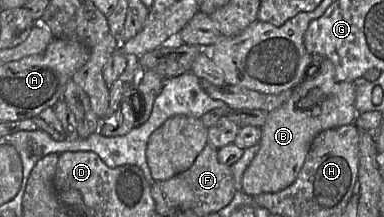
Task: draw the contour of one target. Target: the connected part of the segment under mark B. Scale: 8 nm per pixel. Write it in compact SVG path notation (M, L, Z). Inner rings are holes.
M329 59L321 62L316 76L305 79L293 88L291 97L279 108L268 112L262 126L260 149L242 176L242 191L250 196L277 193L296 180L313 139L320 132L353 124L358 115L355 108L355 82L338 82Z

